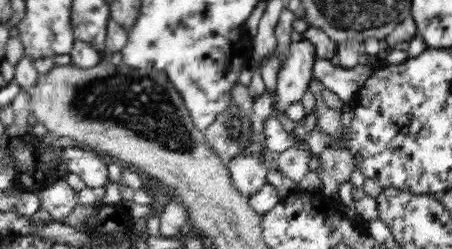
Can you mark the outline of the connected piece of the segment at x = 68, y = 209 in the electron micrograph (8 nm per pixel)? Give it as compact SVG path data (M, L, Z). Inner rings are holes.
M59 179L51 186L38 192L41 198L41 206L52 220L63 220L76 208L78 208L78 194L68 185L64 179Z

